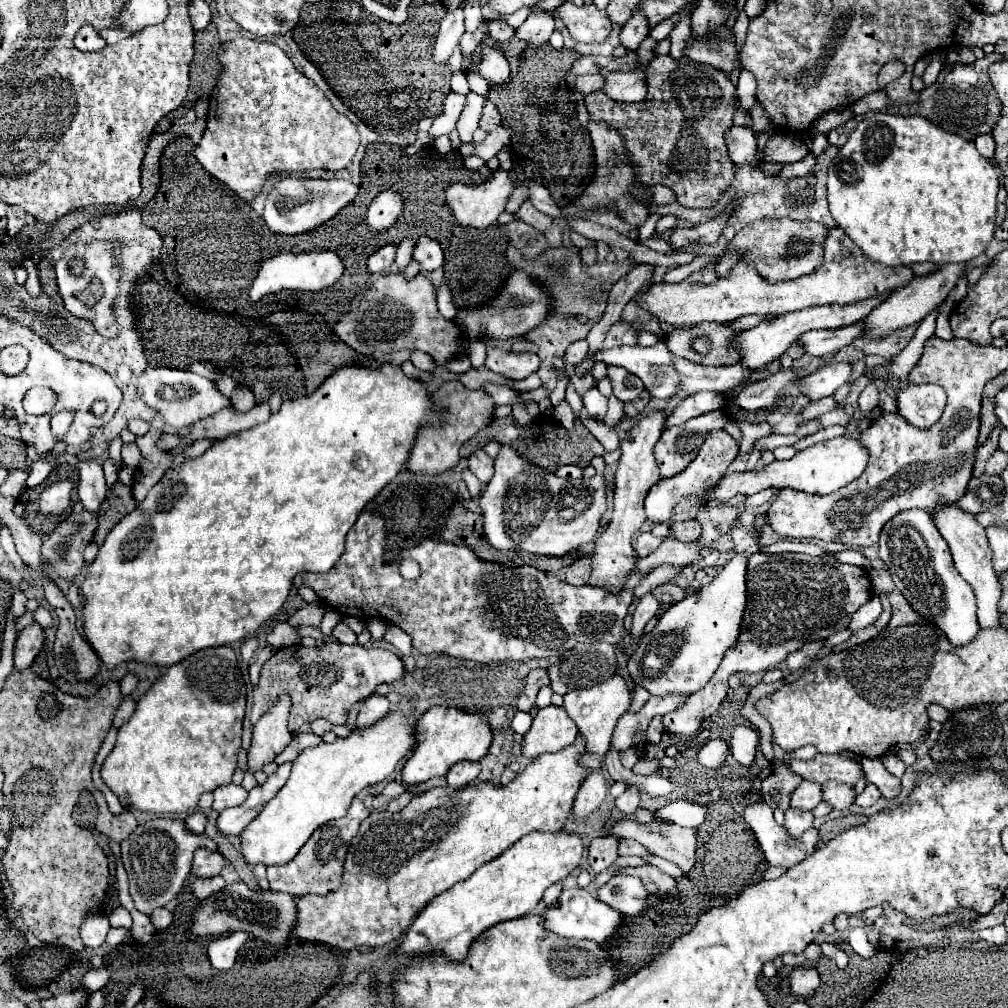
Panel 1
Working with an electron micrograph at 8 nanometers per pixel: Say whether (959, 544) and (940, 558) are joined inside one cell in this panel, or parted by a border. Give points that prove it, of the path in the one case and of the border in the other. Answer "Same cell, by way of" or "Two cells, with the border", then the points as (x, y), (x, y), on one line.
Two cells, with the border (933, 514), (934, 523), (940, 535), (945, 539), (945, 544), (948, 544), (956, 569), (973, 589), (977, 603), (979, 628)

